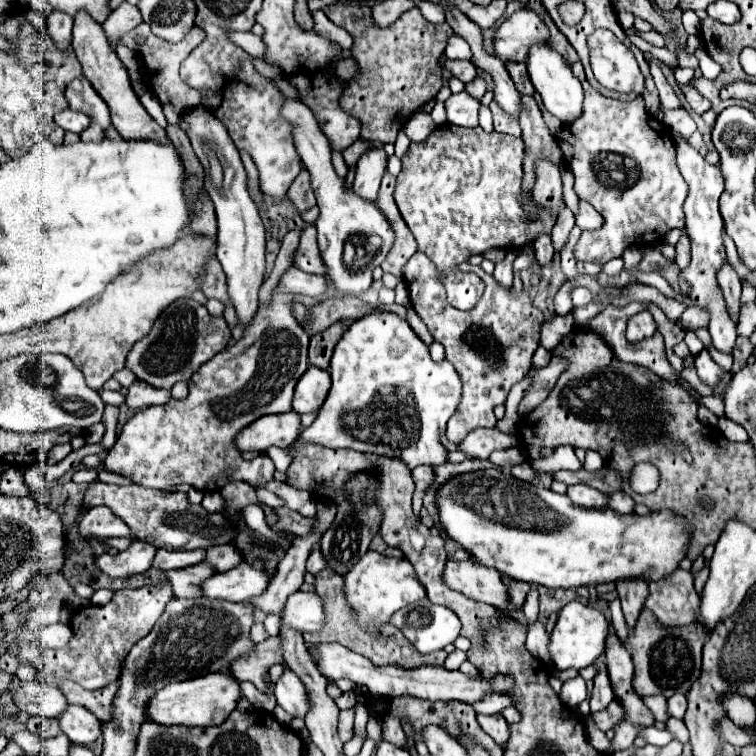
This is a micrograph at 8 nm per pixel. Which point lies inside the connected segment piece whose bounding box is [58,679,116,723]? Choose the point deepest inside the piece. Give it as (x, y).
(99, 702)

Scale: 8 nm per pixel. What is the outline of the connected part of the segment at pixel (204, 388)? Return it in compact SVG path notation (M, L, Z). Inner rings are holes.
M272 295L272 303L258 309L242 339L192 375L186 399L172 397L166 405L146 407L130 417L116 445L106 453L104 467L138 485L162 491L182 483L200 491L220 491L232 481L244 481L258 489L272 481L274 463L270 457L260 455L244 461L234 439L258 417L292 409L294 387L308 363L308 335L292 317L292 301L294 295Z

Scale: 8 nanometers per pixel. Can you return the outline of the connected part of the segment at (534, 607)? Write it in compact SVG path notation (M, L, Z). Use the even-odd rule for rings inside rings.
M532 585L530 595L526 597L526 603L524 603L522 611L524 611L528 621L534 621L538 617L538 585Z

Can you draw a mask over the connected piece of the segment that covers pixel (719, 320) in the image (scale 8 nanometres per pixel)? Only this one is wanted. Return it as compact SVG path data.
M672 133L674 139L674 147L676 147L676 159L678 159L678 167L680 173L684 177L684 181L688 183L690 191L684 203L684 213L686 213L686 231L690 235L692 241L692 261L690 265L682 271L682 277L692 285L692 295L690 299L696 301L700 307L710 311L710 325L708 331L712 335L714 347L722 353L732 355L734 347L736 347L736 325L730 321L728 313L724 311L724 299L720 293L720 287L716 283L716 271L722 267L726 253L724 253L724 245L722 245L722 229L724 229L724 221L720 217L718 211L718 199L724 191L724 179L722 179L722 171L718 165L710 165L692 145L690 141L680 135L680 133Z

